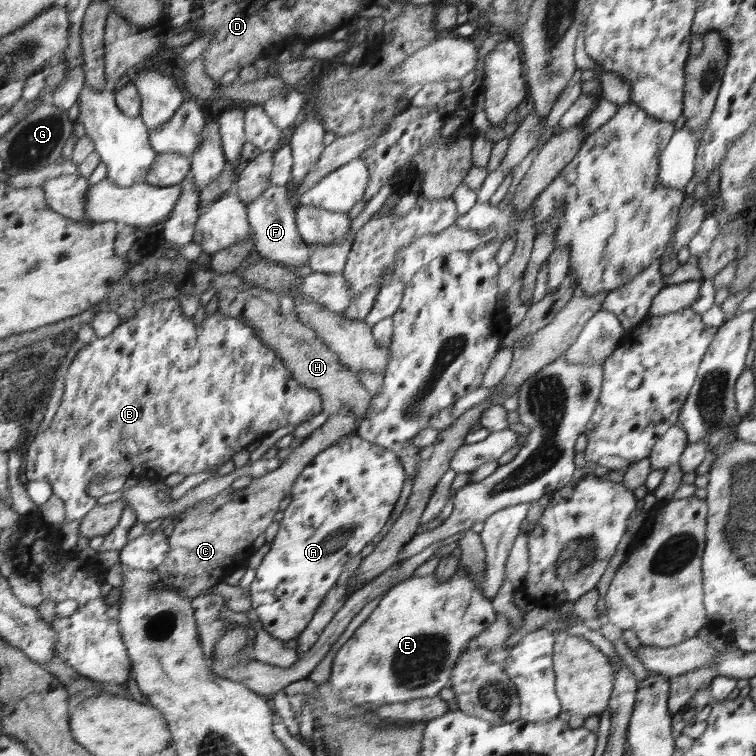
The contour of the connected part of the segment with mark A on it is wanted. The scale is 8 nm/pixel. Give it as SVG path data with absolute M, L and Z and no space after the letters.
M346 435L338 442L331 444L330 447L325 448L319 455L316 455L310 463L307 464L306 468L303 468L302 474L296 479L295 486L292 487L292 502L288 505L288 508L284 510L284 518L280 520L280 530L276 534L276 538L272 540L271 549L267 552L267 555L262 559L260 566L256 570L256 578L254 582L249 587L249 593L251 596L251 608L256 610L258 615L258 622L262 624L262 628L274 638L288 642L289 640L296 639L299 634L308 626L310 620L314 616L316 610L320 606L322 600L326 596L326 593L336 584L338 576L342 574L344 570L344 564L350 560L353 556L356 556L363 550L372 540L384 529L387 521L392 518L392 512L394 511L394 506L403 489L403 484L407 479L406 468L404 464L400 461L400 457L396 456L396 453L392 452L390 449L384 448L382 445L373 443L372 441L364 440L363 437L356 435Z

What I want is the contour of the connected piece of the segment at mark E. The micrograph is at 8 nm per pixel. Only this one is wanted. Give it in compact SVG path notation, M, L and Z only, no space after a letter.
M464 566L459 567L448 582L438 580L434 574L422 577L413 575L388 590L368 618L336 652L329 684L343 702L356 700L356 704L360 705L372 702L368 705L373 707L378 704L407 703L409 700L432 698L448 684L452 669L462 652L467 649L468 642L490 627L495 622L496 615L491 599L483 595Z

